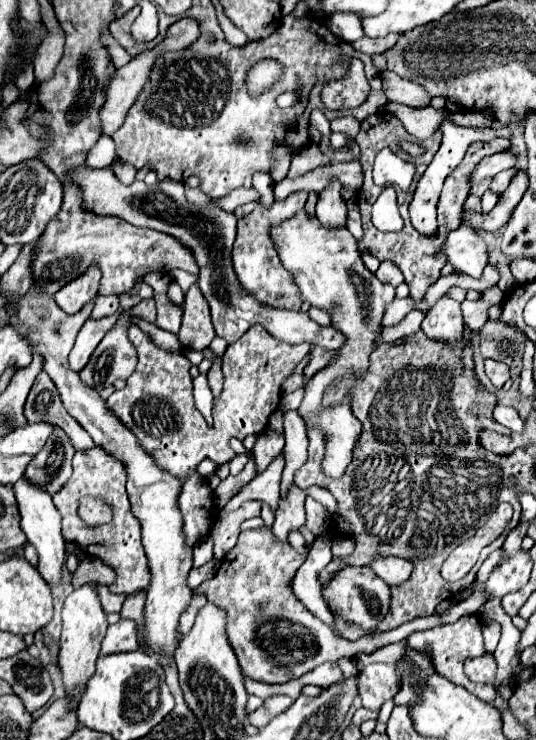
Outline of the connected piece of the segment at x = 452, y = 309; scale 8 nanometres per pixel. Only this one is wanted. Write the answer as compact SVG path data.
M441 296L437 304L427 312L421 328L427 332L429 338L445 340L447 344L455 346L463 334L461 304L449 296Z

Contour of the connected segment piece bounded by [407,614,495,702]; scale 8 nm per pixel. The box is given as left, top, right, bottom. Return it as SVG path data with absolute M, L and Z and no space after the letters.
M479 614L461 616L455 624L449 624L449 626L429 628L425 632L413 632L407 638L407 644L413 646L413 648L419 648L419 650L427 650L433 656L433 666L435 666L435 672L439 676L451 680L453 684L465 686L469 692L473 692L477 698L481 698L485 702L493 702L495 700L495 688L493 688L493 684L471 682L465 676L465 672L463 672L463 662L467 658L475 658L475 656L485 656L487 654L487 650L483 646L483 636L481 636L481 618L479 618Z

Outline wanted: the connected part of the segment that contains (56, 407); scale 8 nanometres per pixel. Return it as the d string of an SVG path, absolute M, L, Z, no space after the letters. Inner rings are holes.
M39 372L39 376L35 378L35 384L27 396L23 410L29 424L47 422L59 426L61 418L67 414L61 404L61 398L57 396L57 388L45 372Z

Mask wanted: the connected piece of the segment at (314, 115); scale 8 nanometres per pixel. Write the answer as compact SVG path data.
M313 110L311 112L311 126L317 128L321 134L331 134L331 128L329 128L329 120L323 116L321 110Z

